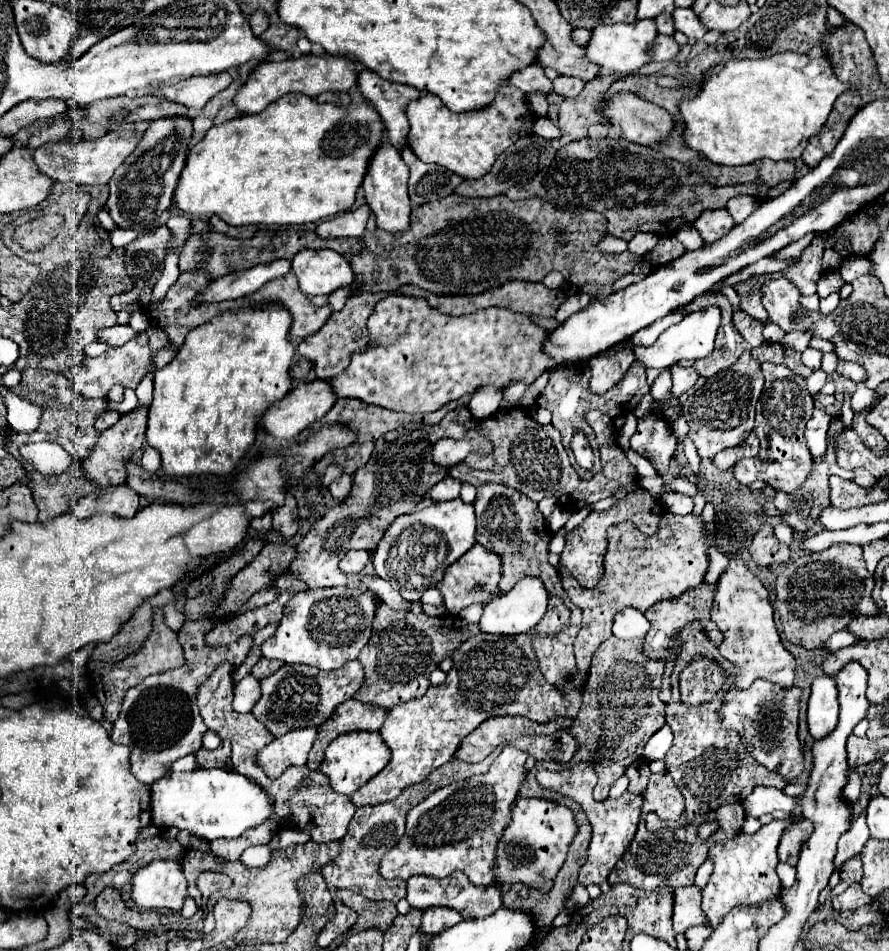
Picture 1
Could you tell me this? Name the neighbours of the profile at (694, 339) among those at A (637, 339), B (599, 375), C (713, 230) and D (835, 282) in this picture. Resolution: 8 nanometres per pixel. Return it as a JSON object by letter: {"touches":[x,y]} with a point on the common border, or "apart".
{"A":{"touches":[661,333]},"B":{"touches":[634,353]},"C":"apart","D":"apart"}

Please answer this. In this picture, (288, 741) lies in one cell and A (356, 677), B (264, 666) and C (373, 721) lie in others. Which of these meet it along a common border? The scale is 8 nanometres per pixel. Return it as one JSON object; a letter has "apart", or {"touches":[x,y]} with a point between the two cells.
{"A":{"touches":[293,729]},"B":"apart","C":{"touches":[312,745]}}

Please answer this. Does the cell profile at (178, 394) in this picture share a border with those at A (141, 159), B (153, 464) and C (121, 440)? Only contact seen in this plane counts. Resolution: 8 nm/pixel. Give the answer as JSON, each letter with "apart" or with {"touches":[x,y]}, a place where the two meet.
{"A":"apart","B":{"touches":[159,454]},"C":{"touches":[146,425]}}

